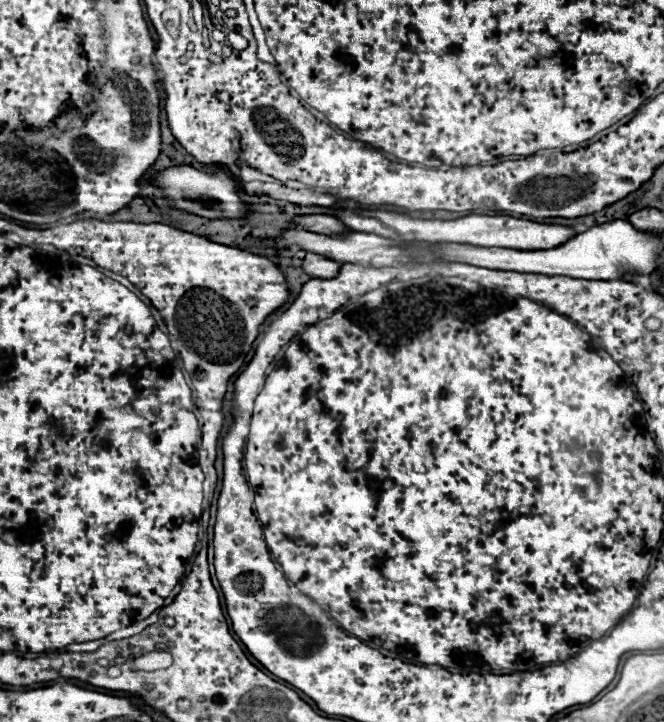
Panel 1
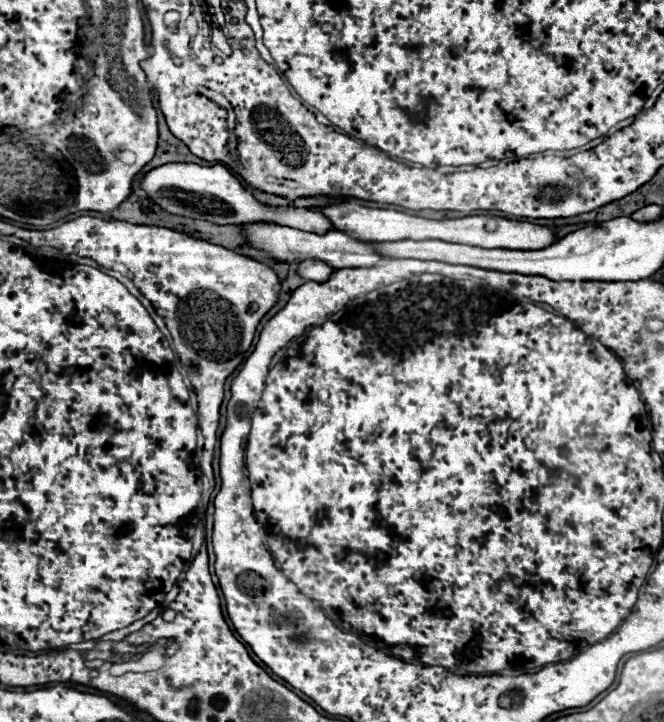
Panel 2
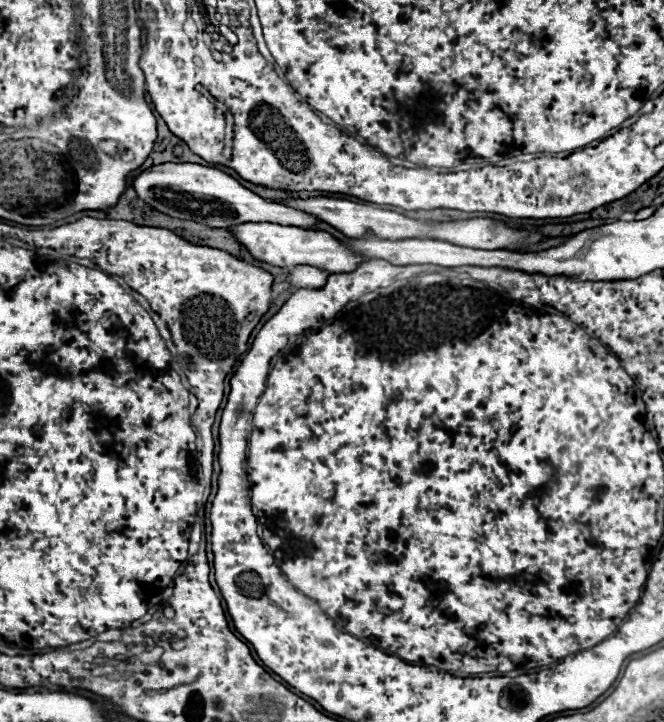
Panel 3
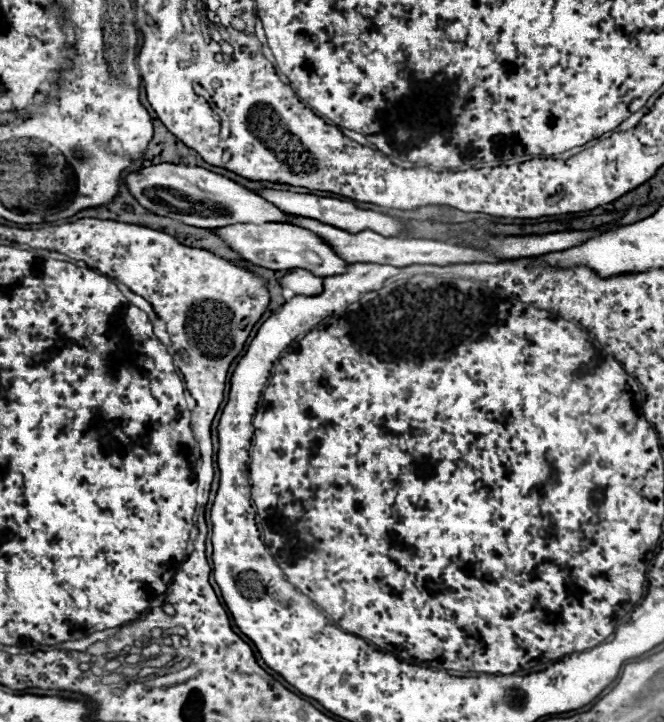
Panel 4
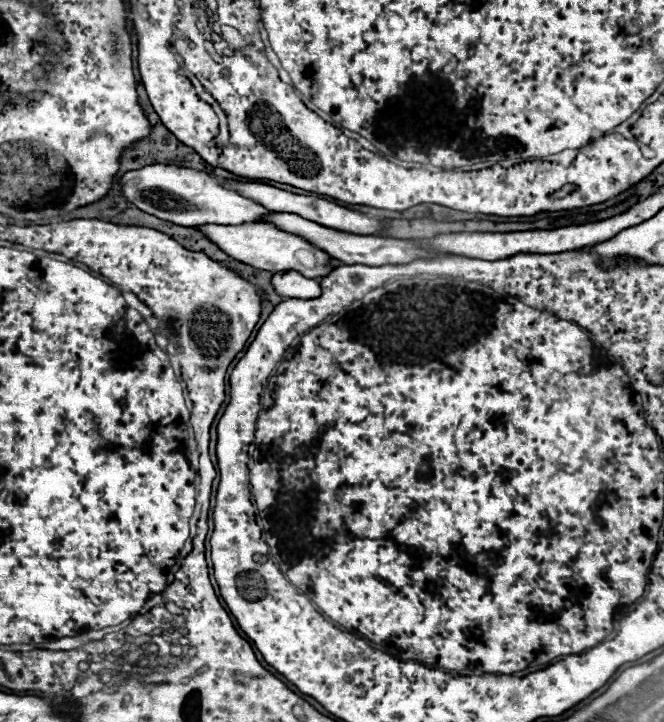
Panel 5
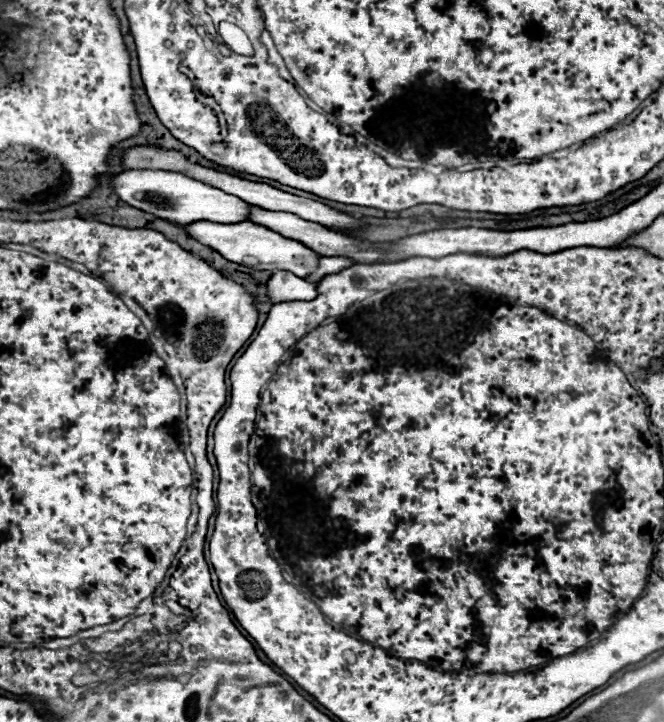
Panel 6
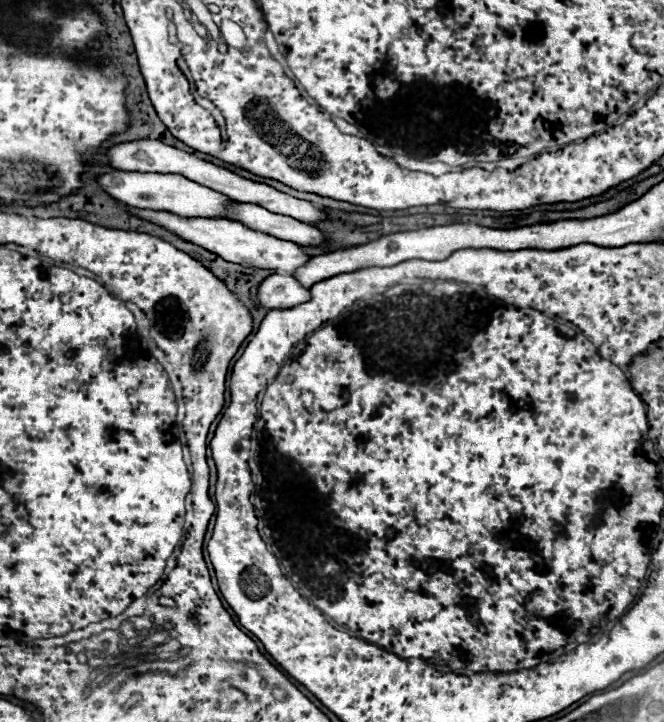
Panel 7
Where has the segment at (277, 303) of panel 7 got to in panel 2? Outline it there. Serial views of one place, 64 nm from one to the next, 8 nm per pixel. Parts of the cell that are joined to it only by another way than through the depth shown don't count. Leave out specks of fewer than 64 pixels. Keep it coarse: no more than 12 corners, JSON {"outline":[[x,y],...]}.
{"outline":[[302,260],[298,274],[304,280],[324,282],[334,268],[322,260]]}

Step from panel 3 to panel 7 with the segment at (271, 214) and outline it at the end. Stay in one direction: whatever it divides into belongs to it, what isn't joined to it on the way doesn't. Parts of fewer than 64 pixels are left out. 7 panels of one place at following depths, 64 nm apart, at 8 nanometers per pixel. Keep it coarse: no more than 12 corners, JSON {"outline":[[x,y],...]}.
{"outline":[[110,172],[124,204],[228,218],[228,196],[180,174]]}

